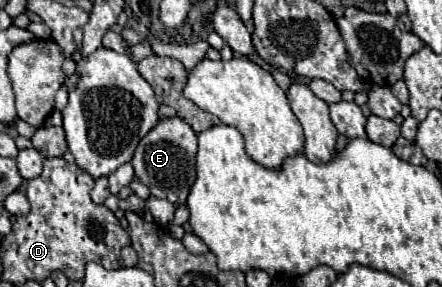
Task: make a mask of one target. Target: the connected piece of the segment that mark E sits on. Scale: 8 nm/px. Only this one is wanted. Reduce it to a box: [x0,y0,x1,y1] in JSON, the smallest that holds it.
[131,116,197,206]

